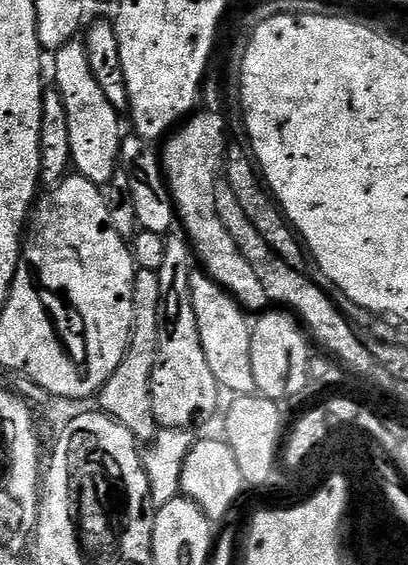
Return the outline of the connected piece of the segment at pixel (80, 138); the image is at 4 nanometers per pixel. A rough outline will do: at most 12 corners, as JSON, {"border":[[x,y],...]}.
{"border":[[82,40],[54,50],[74,172],[110,186],[121,115]]}

